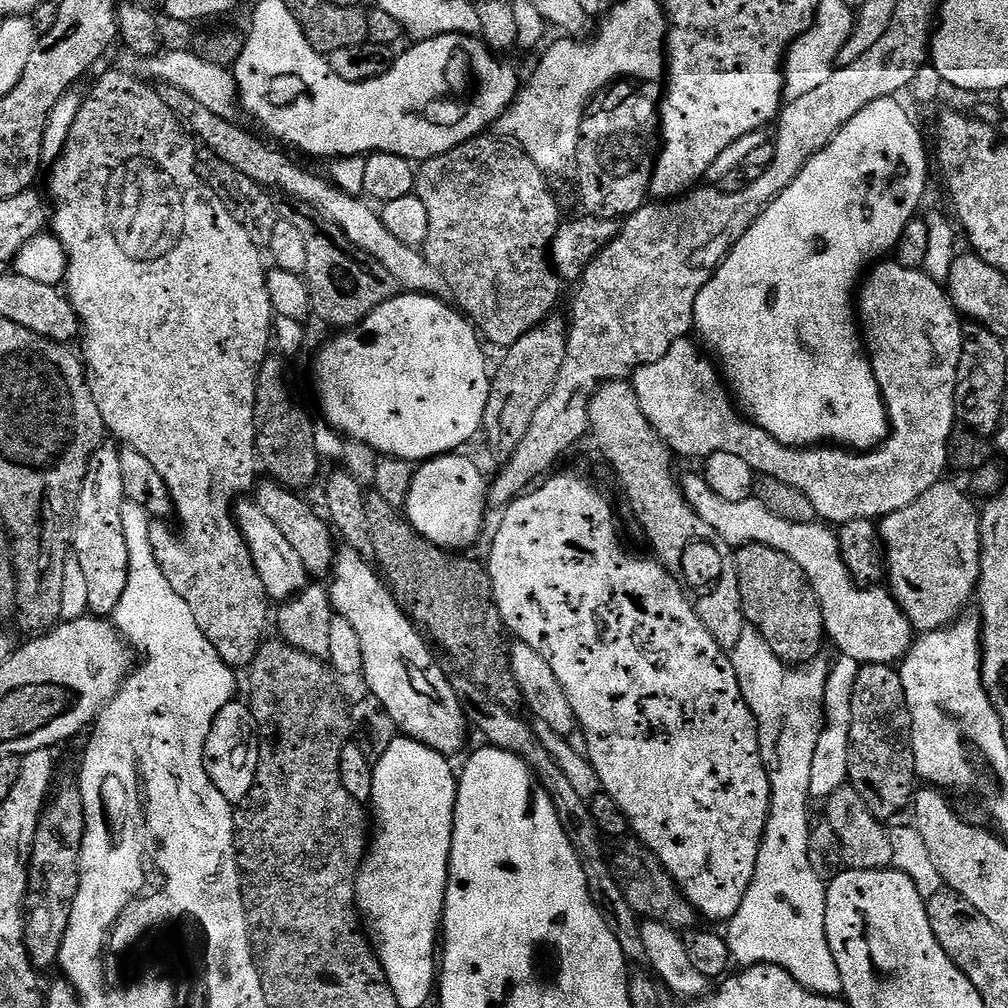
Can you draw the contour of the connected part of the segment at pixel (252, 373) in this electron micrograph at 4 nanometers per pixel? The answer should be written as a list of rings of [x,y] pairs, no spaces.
[[[104,72],[96,80],[92,93],[83,97],[78,114],[74,118],[74,126],[70,126],[70,138],[66,142],[64,152],[51,165],[52,168],[52,196],[56,199],[54,215],[50,220],[50,228],[57,240],[68,255],[68,273],[64,275],[63,287],[69,302],[74,306],[82,325],[82,363],[88,377],[88,385],[93,396],[96,397],[98,414],[102,414],[102,422],[109,433],[117,436],[115,439],[121,445],[138,450],[162,474],[162,482],[170,490],[170,498],[174,509],[175,519],[181,516],[188,520],[188,529],[182,532],[182,541],[177,538],[173,529],[164,532],[158,528],[158,520],[150,522],[150,546],[154,551],[154,558],[170,586],[190,606],[190,614],[194,614],[194,622],[198,622],[198,630],[206,634],[206,638],[218,650],[222,662],[226,662],[233,670],[251,669],[256,652],[260,649],[262,637],[265,635],[264,623],[270,620],[270,604],[262,604],[262,612],[254,612],[252,606],[246,608],[246,614],[236,606],[228,606],[228,602],[208,602],[206,594],[200,594],[200,586],[186,586],[188,572],[186,562],[188,555],[192,554],[192,564],[196,564],[196,572],[204,572],[208,580],[204,580],[204,588],[224,588],[224,592],[244,592],[244,596],[252,596],[256,602],[256,588],[252,584],[262,584],[258,577],[257,567],[253,564],[253,556],[248,550],[248,543],[236,525],[234,505],[244,492],[257,483],[256,468],[258,472],[258,457],[256,455],[256,427],[254,426],[254,406],[256,405],[256,387],[258,386],[258,370],[262,362],[270,354],[269,346],[274,340],[273,319],[274,313],[270,302],[268,289],[268,272],[264,268],[265,257],[261,249],[250,242],[250,234],[234,222],[234,214],[222,206],[218,194],[206,186],[206,182],[196,171],[197,145],[187,128],[180,123],[180,119],[172,113],[170,106],[162,102],[159,91],[146,83],[143,79],[131,76],[128,72]]]

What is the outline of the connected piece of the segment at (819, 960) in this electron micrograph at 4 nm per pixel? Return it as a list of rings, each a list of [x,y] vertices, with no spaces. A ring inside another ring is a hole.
[[[747,626],[742,630],[742,638],[738,638],[738,646],[730,650],[730,655],[742,698],[752,711],[756,725],[760,757],[770,778],[772,805],[758,850],[758,862],[754,866],[754,878],[746,890],[746,898],[742,898],[742,906],[738,906],[726,924],[728,949],[737,965],[776,964],[789,972],[803,988],[820,996],[839,997],[844,987],[834,962],[834,954],[830,954],[830,942],[826,938],[826,884],[818,878],[818,874],[814,874],[808,853],[810,769],[814,766],[814,750],[824,725],[824,695],[830,664],[824,658],[817,658],[807,666],[783,664],[774,650],[766,646],[763,638]]]

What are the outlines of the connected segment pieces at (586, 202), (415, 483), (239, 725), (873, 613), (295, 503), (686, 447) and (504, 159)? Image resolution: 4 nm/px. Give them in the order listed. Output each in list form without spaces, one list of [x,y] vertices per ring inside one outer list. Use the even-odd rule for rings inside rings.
[[[616,82],[604,89],[603,92],[592,97],[589,105],[584,110],[584,116],[580,120],[580,137],[576,143],[576,158],[574,161],[574,172],[576,168],[576,180],[580,183],[580,204],[585,209],[583,210],[587,215],[594,218],[610,218],[611,220],[620,220],[635,214],[639,208],[644,207],[646,201],[650,196],[650,187],[652,184],[652,165],[654,163],[653,157],[648,156],[648,139],[651,136],[655,137],[658,132],[658,100],[657,97],[647,96],[643,92],[643,87],[637,86],[632,82]]]
[[[464,454],[437,456],[415,469],[408,497],[402,507],[412,529],[434,546],[445,550],[468,550],[484,528],[484,504],[489,503],[488,485],[480,468]]]
[[[239,702],[222,706],[204,742],[204,765],[210,782],[214,782],[214,786],[218,786],[218,790],[234,806],[239,805],[246,794],[250,794],[250,786],[254,786],[259,753],[260,738],[251,707]]]
[[[699,471],[692,472],[680,480],[680,489],[702,522],[718,534],[726,543],[733,546],[761,544],[782,550],[786,558],[802,566],[802,574],[810,582],[816,601],[822,606],[824,631],[827,639],[836,643],[843,659],[861,664],[890,664],[903,661],[914,643],[914,629],[906,614],[896,605],[892,593],[884,586],[861,586],[855,584],[842,562],[838,550],[838,538],[824,522],[786,522],[778,514],[770,514],[762,502],[755,498],[742,502],[726,502],[726,498],[714,494]]]
[[[271,478],[261,479],[254,488],[254,499],[262,514],[266,514],[266,518],[270,518],[274,526],[278,526],[278,531],[285,536],[286,542],[290,542],[290,547],[301,558],[309,577],[320,580],[331,573],[331,565],[338,548],[336,544],[332,545],[334,532],[329,521],[319,511],[312,512],[311,506],[300,496],[303,495],[285,488],[283,484],[277,484]]]
[[[888,262],[877,263],[871,269],[873,272],[870,273],[871,271],[869,271],[863,277],[862,283],[858,288],[858,327],[863,339],[866,341],[866,351],[869,360],[872,362],[872,373],[880,387],[880,393],[884,399],[884,408],[888,412],[888,423],[890,425],[888,438],[879,448],[869,450],[863,454],[857,454],[855,451],[843,446],[787,448],[786,445],[780,444],[769,432],[762,430],[758,425],[741,415],[737,405],[734,403],[733,397],[730,395],[727,387],[722,383],[722,377],[714,367],[713,361],[699,347],[696,349],[691,344],[691,339],[688,338],[674,342],[674,346],[670,346],[670,350],[666,350],[666,354],[662,354],[662,358],[658,358],[658,362],[644,364],[632,373],[630,377],[632,392],[636,396],[636,401],[638,402],[640,412],[644,416],[644,419],[651,424],[652,428],[656,431],[656,435],[672,449],[677,457],[700,456],[699,458],[706,458],[715,452],[735,454],[737,458],[742,458],[746,462],[746,466],[752,468],[753,473],[761,476],[769,476],[770,478],[778,478],[778,482],[786,482],[786,486],[794,486],[794,490],[802,490],[802,494],[806,494],[806,498],[810,498],[810,506],[814,506],[817,517],[832,526],[839,526],[851,520],[876,520],[877,518],[888,516],[892,512],[902,510],[906,506],[910,506],[910,502],[914,502],[919,496],[926,494],[926,490],[930,490],[930,486],[941,483],[943,476],[940,475],[946,472],[948,468],[948,439],[950,438],[954,425],[957,423],[956,379],[958,378],[958,362],[962,358],[962,346],[964,345],[964,339],[962,338],[962,320],[956,309],[952,307],[952,301],[948,299],[947,291],[933,277],[929,276],[927,272],[919,268],[903,268],[901,264],[895,262],[889,262],[889,264],[884,263]]]
[[[481,134],[462,142],[446,154],[423,161],[415,173],[414,195],[426,206],[430,218],[422,249],[426,262],[446,278],[448,296],[471,320],[477,333],[487,343],[489,340],[506,350],[531,328],[549,319],[553,315],[552,303],[560,296],[562,281],[552,271],[550,249],[562,217],[548,185],[549,177],[519,144],[496,134]]]

